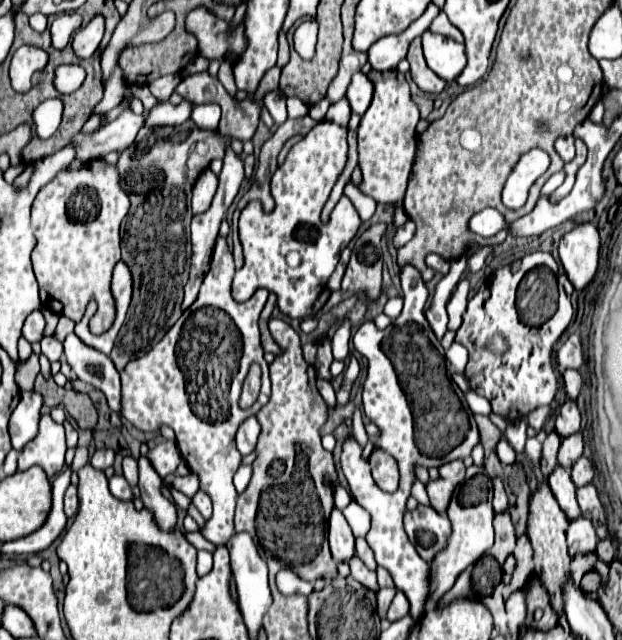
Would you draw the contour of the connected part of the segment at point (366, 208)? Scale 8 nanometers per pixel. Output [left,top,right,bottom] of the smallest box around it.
[344,181,376,223]

